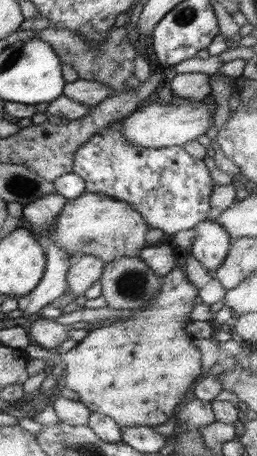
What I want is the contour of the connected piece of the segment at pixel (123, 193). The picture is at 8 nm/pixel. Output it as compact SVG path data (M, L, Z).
M125 117L107 123L85 143L77 145L71 171L83 179L85 192L107 195L131 204L145 220L147 229L161 229L162 235L191 229L207 219L209 195L214 185L203 160L189 156L182 146L143 149L129 145L121 135L123 120Z

